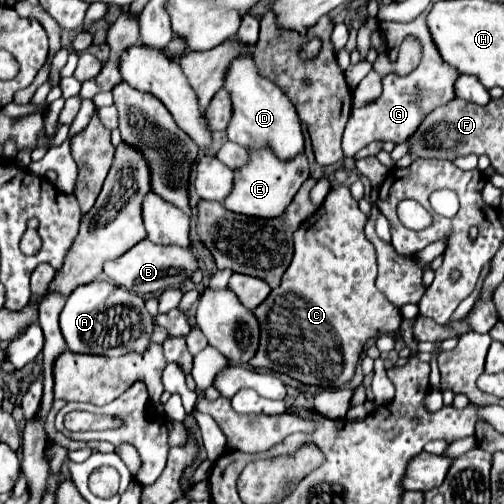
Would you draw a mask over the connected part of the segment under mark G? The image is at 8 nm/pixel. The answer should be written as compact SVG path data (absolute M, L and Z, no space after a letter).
M417 16L411 24L379 24L385 40L387 40L387 52L391 62L397 58L399 50L399 40L405 40L407 36L413 36L423 50L419 66L409 74L409 76L397 76L389 74L383 78L383 92L377 100L365 104L363 108L353 108L351 116L343 132L343 154L351 158L357 150L367 146L369 142L381 140L381 142L395 142L401 144L405 142L421 124L421 120L437 106L443 106L455 98L453 94L453 84L457 80L457 70L445 64L429 36L429 30L425 26L425 16Z

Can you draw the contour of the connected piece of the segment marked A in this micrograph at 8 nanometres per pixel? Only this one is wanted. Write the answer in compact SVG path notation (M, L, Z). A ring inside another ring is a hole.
M89 282L71 292L61 312L61 332L71 352L123 356L127 352L145 352L153 332L153 320L145 310L143 298L111 282Z

